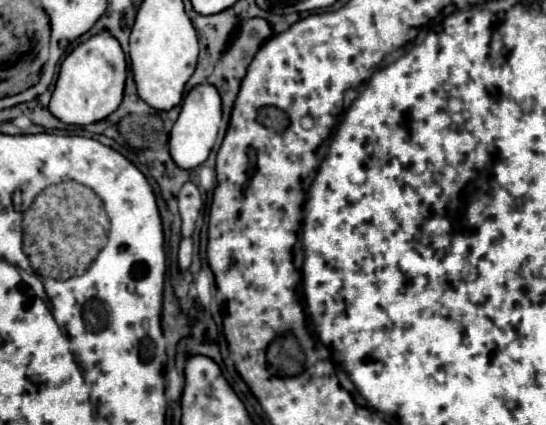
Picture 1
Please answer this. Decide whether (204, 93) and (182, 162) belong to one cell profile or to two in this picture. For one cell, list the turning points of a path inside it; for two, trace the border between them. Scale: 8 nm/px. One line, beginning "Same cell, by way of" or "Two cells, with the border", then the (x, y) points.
Same cell, by way of (203, 121)

